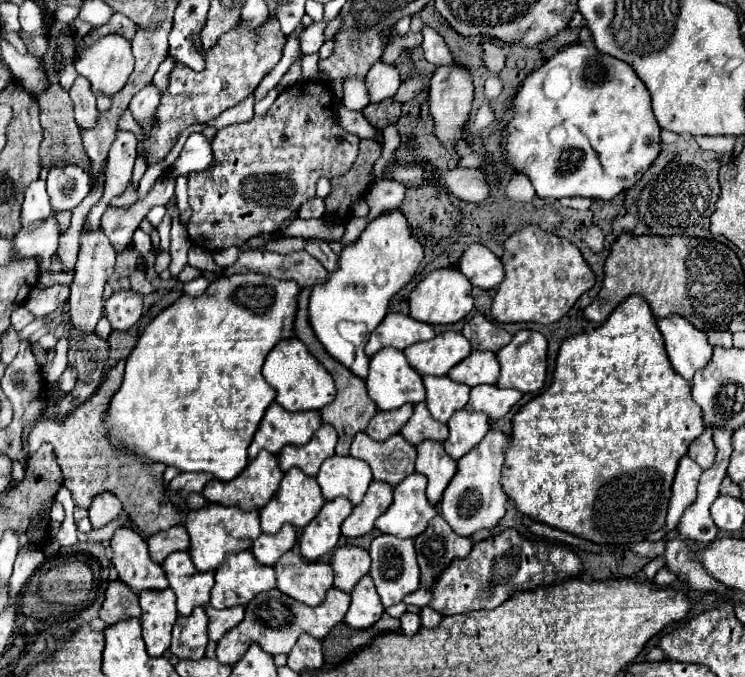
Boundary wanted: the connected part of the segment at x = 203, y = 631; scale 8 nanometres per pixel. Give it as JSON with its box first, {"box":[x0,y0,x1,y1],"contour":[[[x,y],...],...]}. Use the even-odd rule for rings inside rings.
{"box":[170,607,208,659],"contour":[[[196,607],[188,617],[178,617],[172,629],[170,651],[180,659],[204,657],[208,645],[208,615],[204,607]]]}

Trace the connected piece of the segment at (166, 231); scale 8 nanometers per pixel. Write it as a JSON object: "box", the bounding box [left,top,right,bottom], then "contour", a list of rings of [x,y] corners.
{"box":[158,213,170,251],"contour":[[[166,213],[166,217],[162,219],[162,223],[158,225],[158,235],[160,235],[160,245],[158,245],[158,251],[168,251],[170,247],[170,215]]]}

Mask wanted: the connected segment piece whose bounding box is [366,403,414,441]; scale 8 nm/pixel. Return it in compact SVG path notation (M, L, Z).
M404 403L404 407L398 407L392 411L378 411L368 423L366 433L376 441L386 441L390 435L402 429L402 425L410 419L412 411L414 411L412 403Z

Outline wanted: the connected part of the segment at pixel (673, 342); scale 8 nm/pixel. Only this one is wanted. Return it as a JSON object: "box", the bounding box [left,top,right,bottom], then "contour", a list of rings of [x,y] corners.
{"box":[658,315,712,381],"contour":[[[668,315],[658,319],[658,329],[664,337],[672,367],[686,381],[690,381],[700,367],[708,365],[708,359],[712,357],[712,345],[708,343],[708,337],[700,329],[692,327],[684,317]]]}

